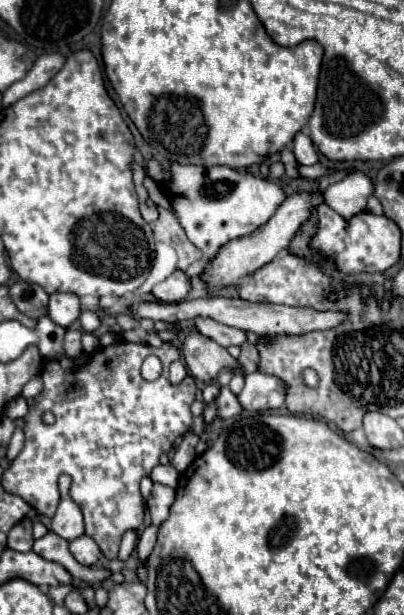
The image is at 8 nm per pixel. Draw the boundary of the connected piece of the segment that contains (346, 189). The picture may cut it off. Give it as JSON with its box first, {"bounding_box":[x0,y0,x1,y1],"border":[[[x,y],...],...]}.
{"bounding_box":[323,171,373,217],"border":[[[353,171],[343,181],[329,187],[323,195],[325,203],[339,215],[353,217],[367,207],[367,199],[373,195],[373,183],[363,171]]]}

